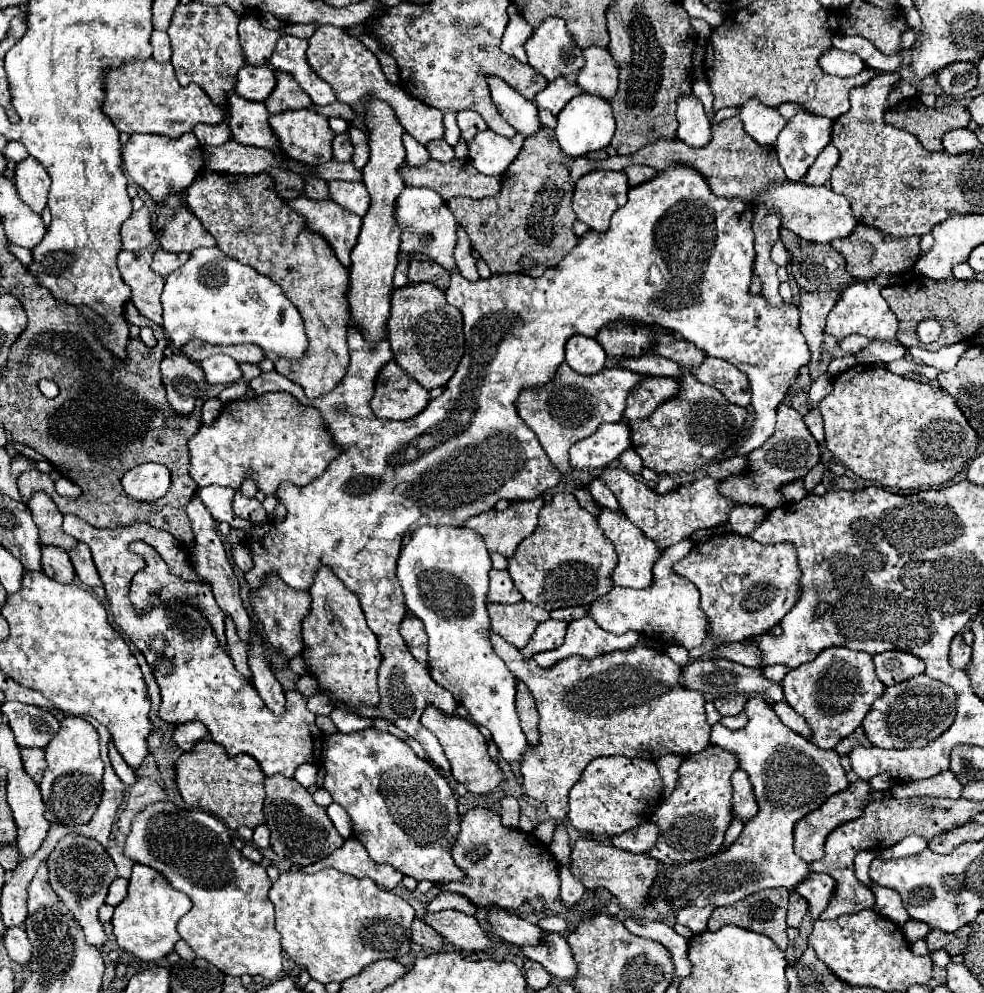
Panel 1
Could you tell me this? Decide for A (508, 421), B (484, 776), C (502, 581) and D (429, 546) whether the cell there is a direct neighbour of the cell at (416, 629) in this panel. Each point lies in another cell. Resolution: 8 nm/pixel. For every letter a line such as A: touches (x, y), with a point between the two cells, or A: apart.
A: touches (407, 645)
B: apart
C: apart
D: touches (425, 632)

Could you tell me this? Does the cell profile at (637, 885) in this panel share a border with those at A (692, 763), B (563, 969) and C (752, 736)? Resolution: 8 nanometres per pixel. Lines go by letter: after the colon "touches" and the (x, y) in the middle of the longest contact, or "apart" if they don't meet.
A: touches (653, 858)
B: apart
C: touches (650, 885)

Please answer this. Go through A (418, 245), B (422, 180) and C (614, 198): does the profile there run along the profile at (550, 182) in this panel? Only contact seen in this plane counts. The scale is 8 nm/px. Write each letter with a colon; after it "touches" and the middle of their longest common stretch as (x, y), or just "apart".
A: touches (451, 212)
B: touches (485, 197)
C: touches (572, 204)

